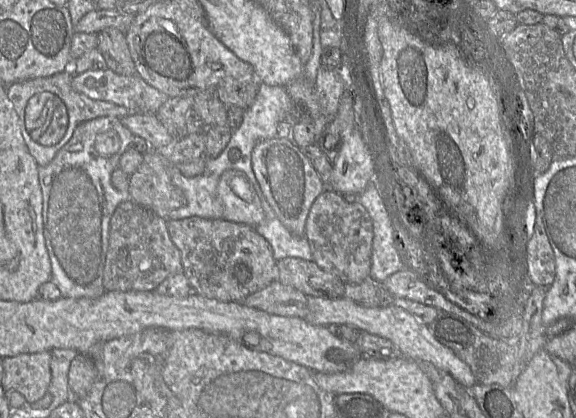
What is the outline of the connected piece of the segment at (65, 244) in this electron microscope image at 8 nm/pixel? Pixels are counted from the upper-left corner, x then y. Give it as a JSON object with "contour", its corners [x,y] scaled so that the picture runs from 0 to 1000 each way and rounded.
{"contour":[[[170,280],[137,297],[125,330],[80,397],[68,397],[68,438],[75,474],[75,531],[80,593],[89,627],[89,675],[109,711],[168,713],[184,694],[181,641],[189,598],[193,522],[226,464],[212,464],[194,440],[194,414],[207,400],[210,368],[224,356],[234,323],[212,297],[210,282]]]}

